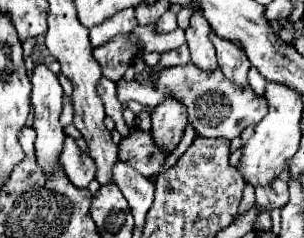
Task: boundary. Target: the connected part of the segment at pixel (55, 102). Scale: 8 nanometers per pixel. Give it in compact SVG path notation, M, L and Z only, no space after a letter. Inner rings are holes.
M38 63L34 67L34 73L32 73L32 109L34 109L34 131L36 131L36 155L38 155L38 163L40 167L50 173L56 169L58 165L58 157L60 157L60 151L62 151L62 141L64 141L64 131L58 123L58 117L60 117L60 111L62 111L62 85L58 83L58 77L44 65L44 63Z

